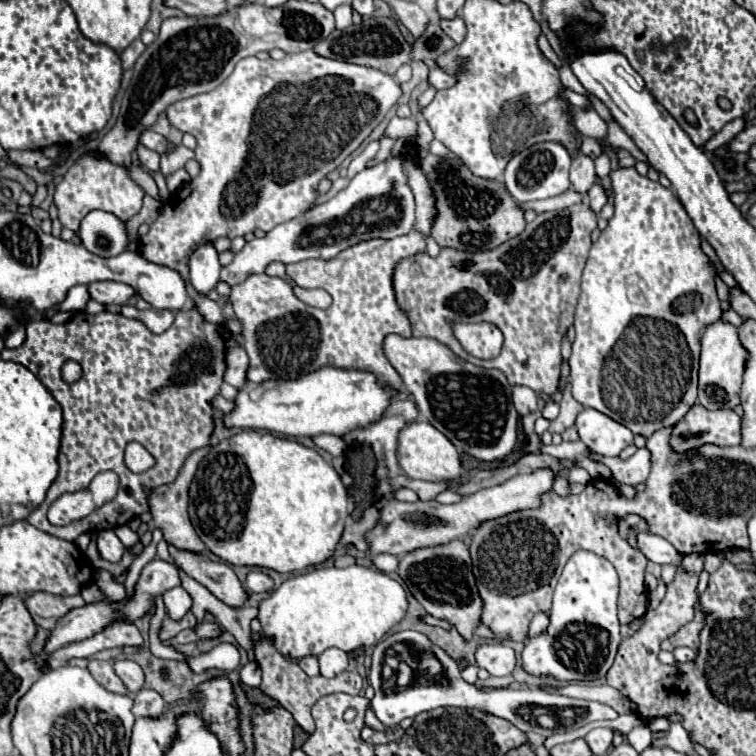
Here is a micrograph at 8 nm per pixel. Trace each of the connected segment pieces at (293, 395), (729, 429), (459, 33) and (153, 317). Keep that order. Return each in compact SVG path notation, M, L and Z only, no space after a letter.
M321 367L295 381L245 383L233 399L235 409L221 419L227 429L265 429L289 437L315 437L321 433L341 437L355 427L365 427L379 419L395 393L397 391L383 389L371 373Z
M695 405L673 427L671 445L679 453L697 449L703 443L713 443L719 447L739 445L741 429L743 419L735 411L707 411L705 407Z
M453 19L453 21L441 21L443 31L453 39L453 43L463 43L465 39L465 23L463 19Z
M123 305L121 313L129 319L137 319L141 323L147 325L147 329L151 333L163 333L171 327L173 319L175 319L175 313L173 311L155 311L155 309L147 309L147 311L139 311L137 307L131 307L131 305Z

